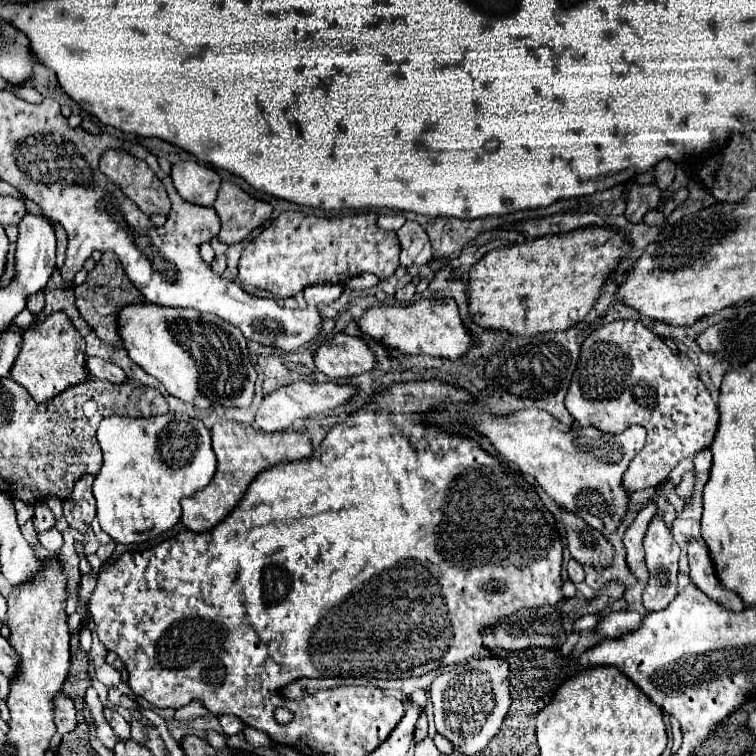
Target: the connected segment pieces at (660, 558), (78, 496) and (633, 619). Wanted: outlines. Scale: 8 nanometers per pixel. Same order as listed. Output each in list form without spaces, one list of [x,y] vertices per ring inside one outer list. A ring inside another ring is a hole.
[[[655,513],[653,519],[649,521],[647,533],[643,537],[643,549],[645,549],[645,565],[649,571],[649,581],[643,591],[643,605],[647,611],[659,611],[673,601],[677,595],[677,559],[679,559],[679,545],[673,539],[671,529],[665,525],[663,515]]]
[[[85,475],[75,483],[75,489],[69,499],[63,501],[63,515],[69,523],[69,527],[77,529],[79,533],[85,533],[91,527],[91,521],[95,517],[95,499],[91,493],[93,475]]]
[[[611,611],[601,617],[595,633],[601,637],[619,637],[627,631],[633,631],[633,627],[639,627],[641,619],[643,615],[637,611]]]

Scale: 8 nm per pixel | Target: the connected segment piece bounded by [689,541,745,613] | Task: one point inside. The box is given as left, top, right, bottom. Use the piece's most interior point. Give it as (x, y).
(702, 575)

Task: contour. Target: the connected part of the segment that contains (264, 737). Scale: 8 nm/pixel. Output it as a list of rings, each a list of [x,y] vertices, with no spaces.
[[[245,726],[243,730],[246,741],[254,747],[271,747],[275,743],[271,741],[267,733],[258,731],[257,729],[249,726]]]

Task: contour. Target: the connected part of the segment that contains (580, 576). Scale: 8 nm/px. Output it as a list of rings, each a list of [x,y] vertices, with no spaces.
[[[569,559],[569,563],[567,563],[567,573],[569,573],[569,579],[571,579],[573,583],[579,583],[579,581],[585,579],[585,573],[583,573],[581,563],[577,563],[575,559]]]

